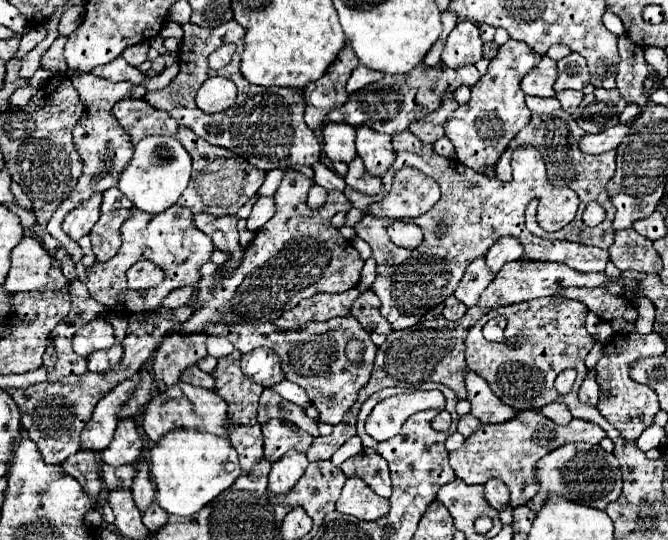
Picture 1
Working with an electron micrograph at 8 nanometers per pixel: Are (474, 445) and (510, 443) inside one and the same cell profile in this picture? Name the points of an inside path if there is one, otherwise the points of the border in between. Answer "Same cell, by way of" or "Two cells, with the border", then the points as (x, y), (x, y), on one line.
Same cell, by way of (492, 446)

